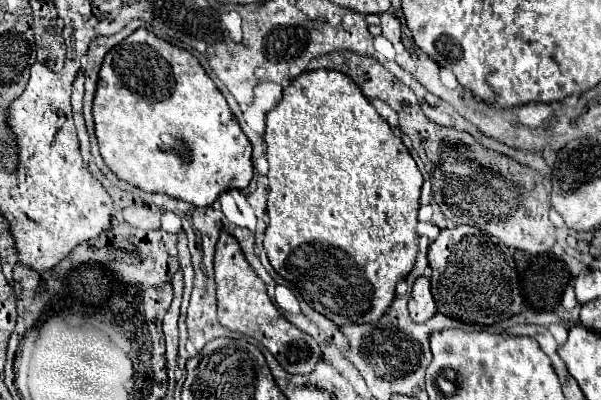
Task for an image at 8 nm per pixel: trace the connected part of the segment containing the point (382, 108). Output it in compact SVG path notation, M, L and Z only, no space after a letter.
M372 100L372 104L374 104L374 108L376 108L376 112L390 124L390 128L396 128L398 126L398 116L396 116L396 112L386 104L386 102L382 102L382 100Z

